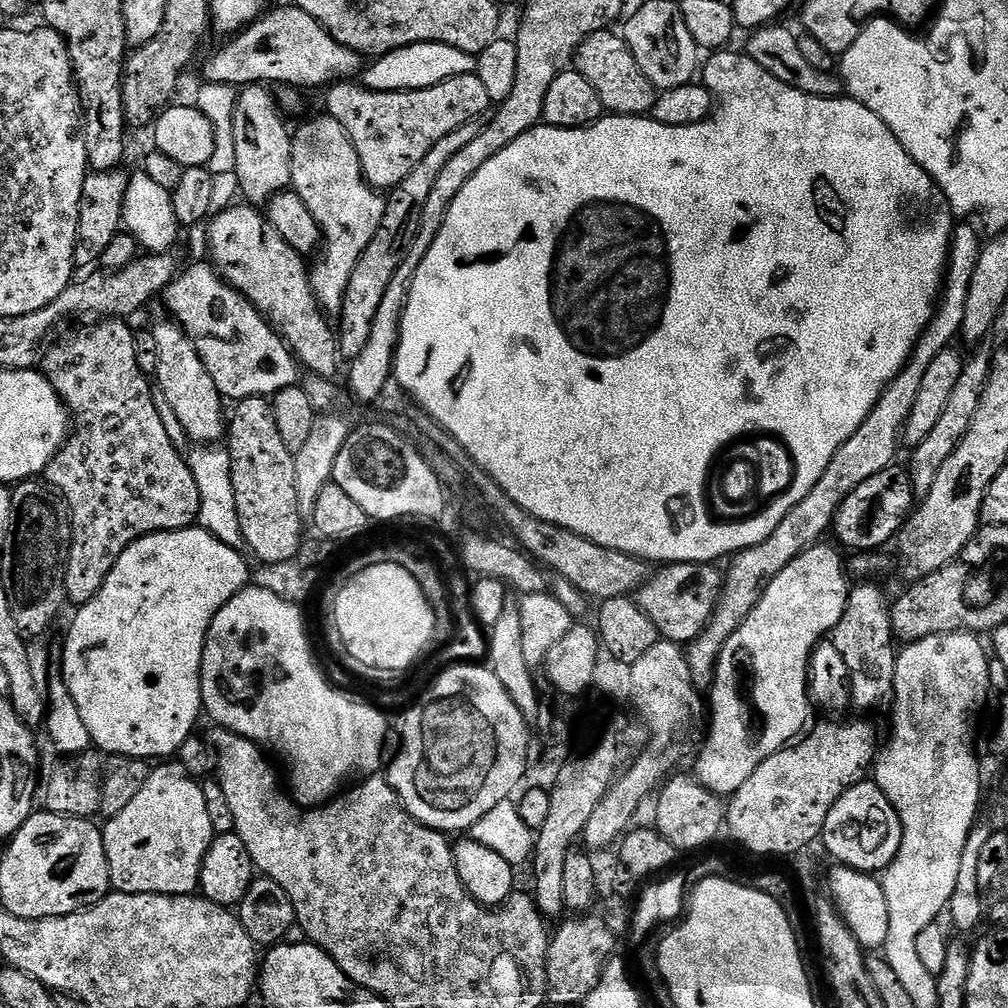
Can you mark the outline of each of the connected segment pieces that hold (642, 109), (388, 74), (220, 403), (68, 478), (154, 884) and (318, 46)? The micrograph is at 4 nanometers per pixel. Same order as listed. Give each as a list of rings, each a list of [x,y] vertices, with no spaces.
[[[605,30],[590,34],[582,42],[582,46],[578,46],[574,61],[575,71],[580,72],[582,78],[586,78],[590,86],[594,86],[594,90],[598,90],[598,98],[605,113],[647,117],[652,111],[658,90],[650,82],[650,78],[642,74],[623,35],[616,33],[615,36],[614,33],[615,31]]]
[[[412,43],[377,57],[371,64],[363,71],[362,83],[365,88],[375,92],[429,89],[452,77],[473,75],[477,68],[475,55],[445,43]]]
[[[175,322],[167,323],[155,325],[151,329],[158,342],[158,370],[154,377],[155,383],[182,422],[189,441],[196,446],[215,445],[226,436],[225,401],[218,386],[214,386],[214,378],[210,378],[198,350],[192,345],[183,328]]]
[[[104,318],[93,324],[96,324],[93,328],[84,328],[81,332],[74,333],[69,340],[60,340],[56,345],[53,343],[42,356],[42,375],[52,384],[56,393],[59,394],[60,401],[64,403],[64,407],[68,409],[71,419],[74,421],[74,431],[69,435],[64,445],[60,447],[59,454],[44,469],[42,476],[55,491],[63,496],[64,503],[68,505],[72,518],[72,545],[70,546],[64,594],[71,603],[73,600],[73,605],[76,606],[90,602],[90,598],[94,598],[94,594],[98,594],[98,590],[106,582],[110,570],[114,570],[118,558],[122,558],[124,551],[135,540],[141,540],[143,536],[149,536],[155,532],[177,532],[183,528],[190,528],[200,519],[198,482],[194,482],[194,474],[190,470],[185,453],[175,448],[174,443],[170,442],[169,435],[166,434],[165,427],[162,426],[158,410],[154,406],[154,398],[152,397],[154,388],[150,383],[149,377],[144,376],[142,370],[138,370],[138,361],[134,355],[136,332],[133,329],[128,329],[124,325],[127,323],[120,318]]]
[[[156,768],[148,777],[143,777],[138,794],[134,794],[134,799],[126,805],[126,810],[111,817],[105,823],[108,825],[103,825],[111,887],[117,892],[131,896],[191,896],[199,889],[202,858],[206,858],[206,850],[214,835],[210,826],[210,814],[206,811],[206,797],[202,794],[200,784],[191,776],[173,772],[168,768]]]
[[[289,6],[265,11],[260,19],[240,29],[204,60],[205,84],[231,84],[240,90],[245,86],[287,86],[297,90],[331,86],[348,82],[361,75],[365,57],[342,46],[321,24],[314,22],[306,10]]]

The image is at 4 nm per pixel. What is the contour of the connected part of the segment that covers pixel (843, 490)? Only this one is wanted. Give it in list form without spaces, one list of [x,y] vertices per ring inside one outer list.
[[[960,222],[955,225],[952,244],[948,247],[946,275],[932,320],[918,338],[912,357],[888,384],[887,390],[880,395],[866,422],[862,422],[862,426],[858,426],[858,430],[854,430],[854,434],[846,438],[846,442],[836,451],[834,458],[830,458],[830,466],[826,466],[822,478],[814,482],[814,490],[810,490],[810,494],[806,494],[806,498],[802,498],[802,502],[798,502],[798,506],[794,506],[794,510],[790,510],[790,514],[786,514],[786,518],[782,518],[782,522],[774,526],[774,534],[758,542],[758,546],[744,548],[731,557],[732,565],[724,572],[724,588],[720,591],[718,606],[704,628],[704,633],[686,648],[690,674],[697,688],[711,689],[716,675],[716,664],[720,660],[726,642],[735,634],[738,626],[742,626],[742,622],[752,613],[754,606],[758,606],[770,582],[774,582],[774,578],[778,578],[778,574],[782,574],[782,570],[786,570],[786,566],[790,566],[794,558],[821,543],[827,537],[824,536],[827,532],[829,535],[842,502],[846,502],[846,498],[850,498],[850,494],[854,494],[854,490],[858,490],[862,482],[874,478],[874,474],[882,474],[882,470],[897,463],[896,451],[902,448],[906,418],[910,418],[910,410],[914,410],[922,378],[926,378],[926,370],[930,370],[934,358],[938,358],[942,350],[950,347],[952,339],[955,341],[959,337],[963,311],[966,310],[966,298],[970,294],[970,282],[974,279],[974,266],[978,266],[978,254],[982,247],[981,229],[977,228],[972,222]]]

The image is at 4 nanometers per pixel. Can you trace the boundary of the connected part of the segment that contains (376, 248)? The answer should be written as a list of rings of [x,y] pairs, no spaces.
[[[487,111],[478,114],[478,118],[470,118],[466,126],[458,126],[458,130],[450,130],[446,138],[439,140],[433,148],[402,178],[399,186],[387,193],[384,205],[384,217],[382,226],[378,226],[378,234],[370,238],[370,246],[358,258],[358,266],[354,266],[354,274],[350,274],[350,286],[346,288],[342,310],[338,317],[338,331],[336,332],[336,344],[340,348],[341,357],[350,362],[366,350],[366,341],[370,338],[370,329],[374,327],[374,318],[378,314],[378,306],[382,303],[382,297],[386,294],[386,286],[390,286],[402,258],[410,250],[414,238],[418,234],[418,226],[422,222],[422,210],[426,210],[426,201],[430,198],[430,189],[434,187],[434,181],[438,173],[450,163],[450,158],[456,157],[486,126],[490,126],[492,112]]]

